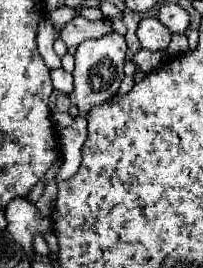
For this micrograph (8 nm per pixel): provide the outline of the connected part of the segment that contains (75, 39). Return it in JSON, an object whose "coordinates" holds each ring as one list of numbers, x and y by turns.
{"coordinates":[[76,16,62,26,62,30,58,32,58,38,66,46,80,46,84,40,100,38,100,36,108,34,110,30,112,30,112,26,110,26,108,18,102,18,98,22,90,22,84,16]]}

